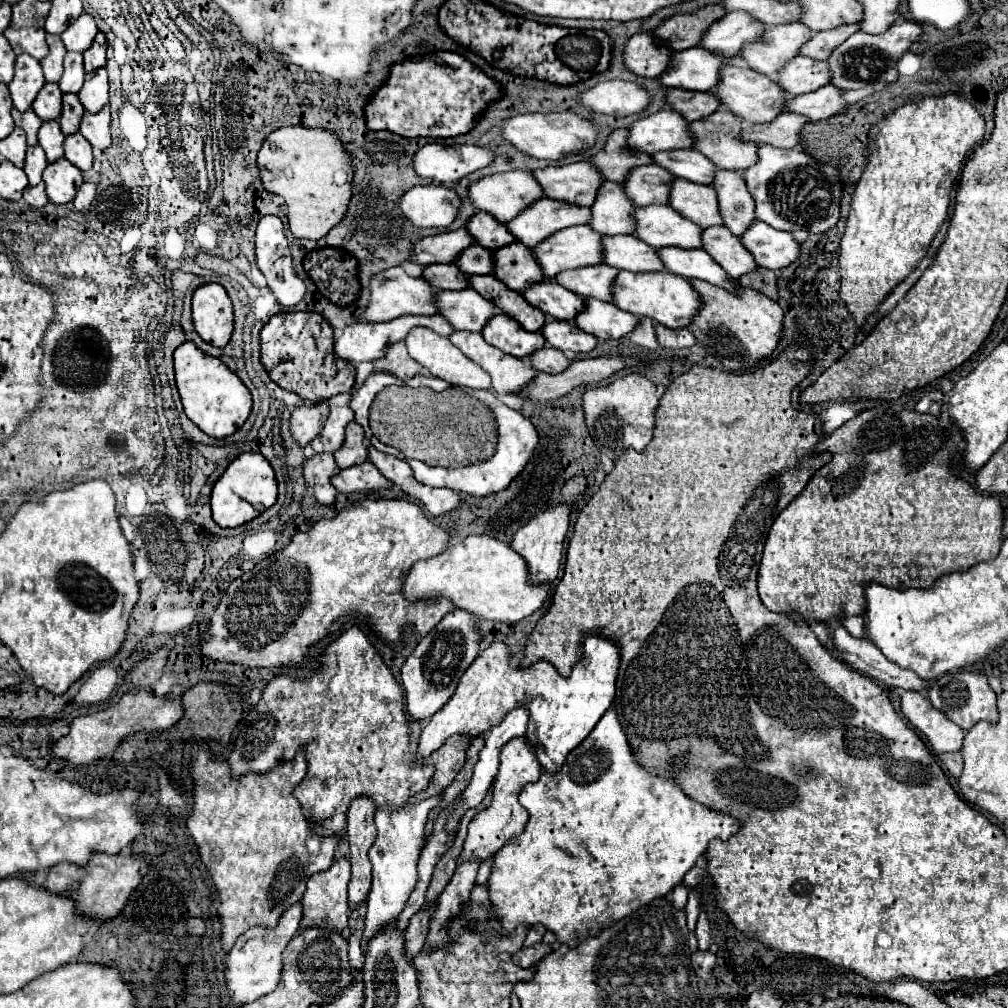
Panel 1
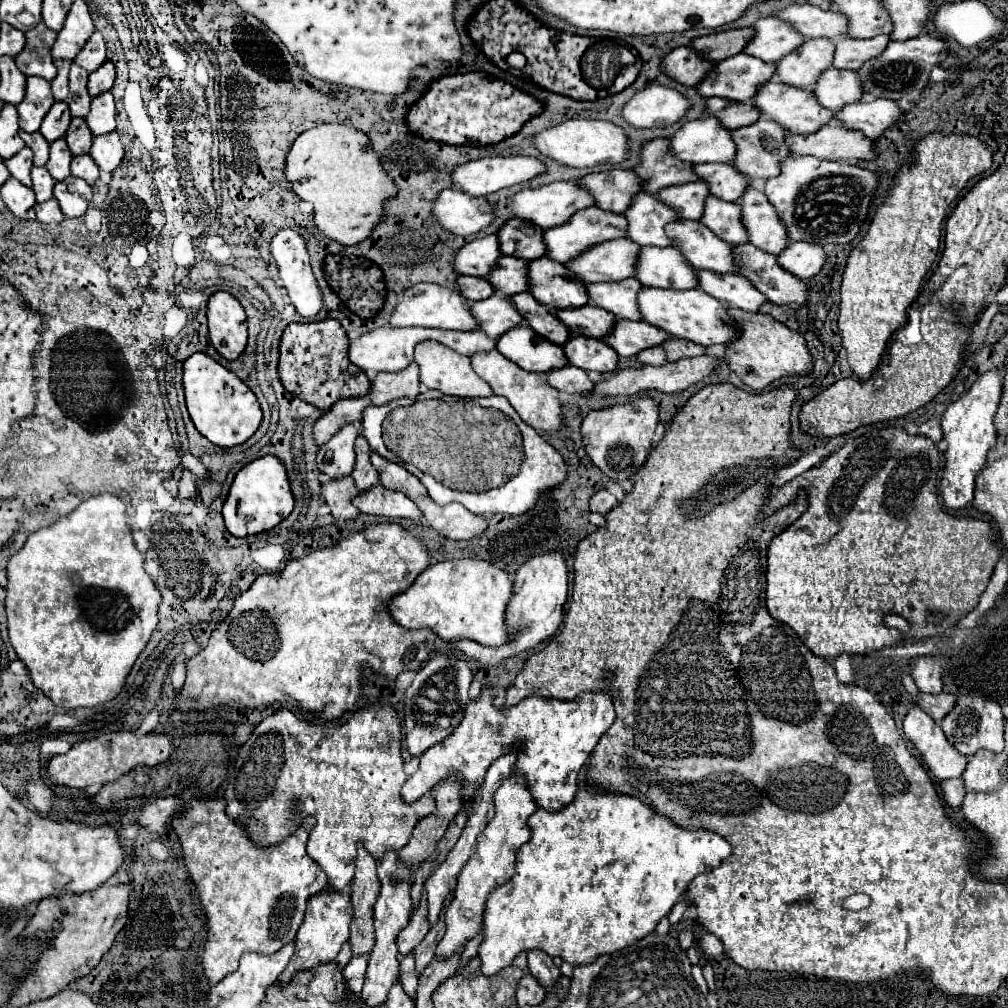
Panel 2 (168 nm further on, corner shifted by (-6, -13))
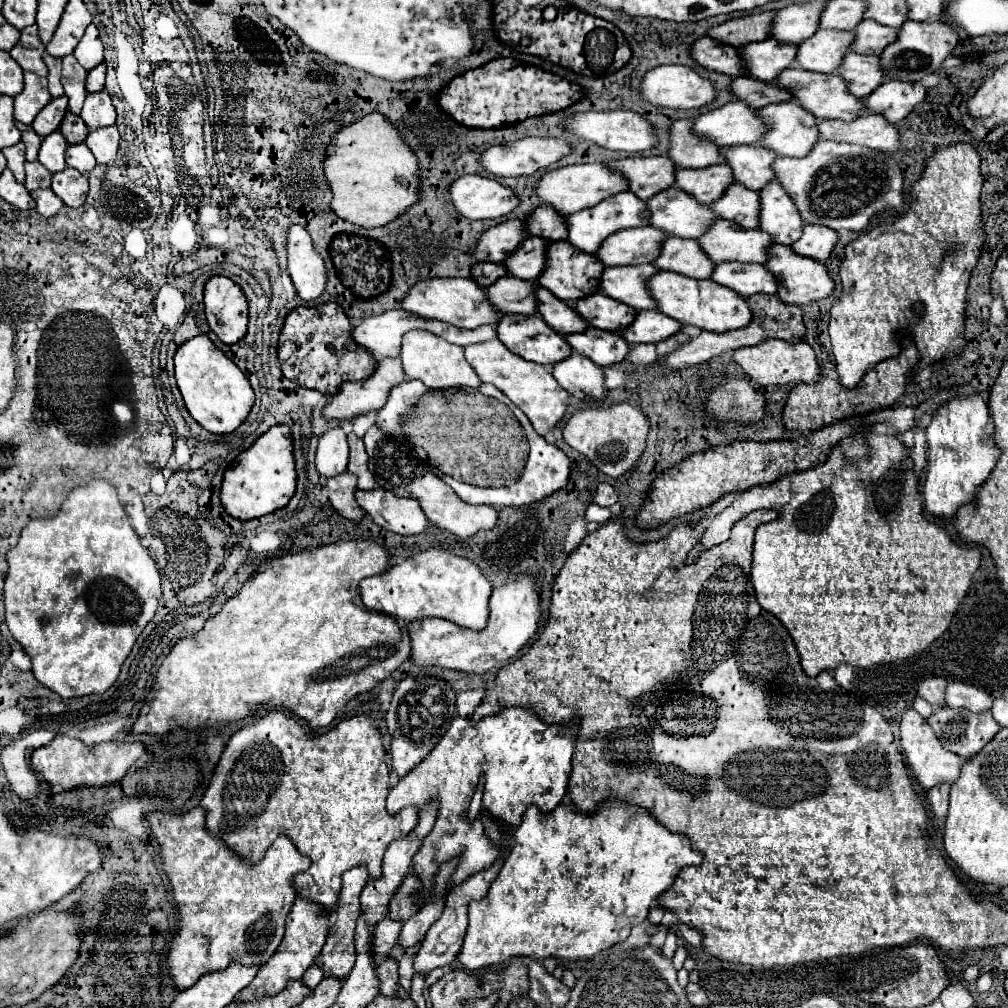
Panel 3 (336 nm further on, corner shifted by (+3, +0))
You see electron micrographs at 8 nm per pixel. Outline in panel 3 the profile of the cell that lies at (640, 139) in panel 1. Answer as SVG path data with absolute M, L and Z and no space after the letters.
M737 100L697 116L693 132L713 140L717 146L755 144L761 140L763 132L767 132L767 124L759 120L757 110Z

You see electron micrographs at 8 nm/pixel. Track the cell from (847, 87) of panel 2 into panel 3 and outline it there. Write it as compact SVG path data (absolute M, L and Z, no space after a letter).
M851 52L845 56L843 68L837 70L837 74L847 82L847 88L859 98L867 98L879 84L883 84L879 56L863 56Z

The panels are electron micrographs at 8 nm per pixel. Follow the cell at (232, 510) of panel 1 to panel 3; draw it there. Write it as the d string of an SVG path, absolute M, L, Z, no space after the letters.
M285 424L269 428L263 436L255 440L251 448L239 454L235 462L225 470L221 486L221 502L225 510L239 520L251 520L265 514L271 514L291 500L297 486L295 458L293 458L293 440L291 430Z

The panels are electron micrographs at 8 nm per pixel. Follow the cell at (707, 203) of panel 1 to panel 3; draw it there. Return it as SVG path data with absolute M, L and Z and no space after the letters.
M731 184L723 198L711 204L711 210L723 216L725 220L733 220L743 228L759 226L759 192L743 188L743 184Z

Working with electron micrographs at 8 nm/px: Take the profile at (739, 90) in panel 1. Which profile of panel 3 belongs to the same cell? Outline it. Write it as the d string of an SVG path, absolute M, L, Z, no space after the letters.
M787 68L779 74L779 78L775 80L779 86L791 90L795 94L795 100L807 108L809 112L813 112L815 116L819 116L817 120L827 120L827 118L839 118L839 120L855 120L861 112L865 112L867 108L863 106L863 100L857 96L851 96L851 92L847 92L847 86L843 84L843 78L837 74L819 74L819 72L809 72L809 70L799 70L799 68Z

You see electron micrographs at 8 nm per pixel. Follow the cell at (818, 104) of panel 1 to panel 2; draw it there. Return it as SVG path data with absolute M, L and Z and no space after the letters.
M866 99L856 105L844 105L836 111L836 119L848 129L860 129L864 137L880 137L884 129L892 127L902 115L896 101L888 99Z

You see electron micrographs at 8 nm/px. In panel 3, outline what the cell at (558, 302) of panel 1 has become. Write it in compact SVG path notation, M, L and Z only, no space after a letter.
M603 292L581 298L577 302L577 310L593 328L609 330L609 332L619 332L619 328L627 328L627 324L635 320L633 308L627 308L617 300L611 300Z

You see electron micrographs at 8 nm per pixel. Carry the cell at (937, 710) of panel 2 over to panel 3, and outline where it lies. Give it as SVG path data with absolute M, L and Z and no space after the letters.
M951 682L947 686L947 706L965 708L965 710L979 714L979 712L991 710L993 698L977 686L963 684L963 682Z

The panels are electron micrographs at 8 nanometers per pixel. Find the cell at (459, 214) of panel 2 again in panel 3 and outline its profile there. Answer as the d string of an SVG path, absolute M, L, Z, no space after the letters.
M461 176L451 186L455 208L467 218L501 218L519 206L515 192L489 176Z

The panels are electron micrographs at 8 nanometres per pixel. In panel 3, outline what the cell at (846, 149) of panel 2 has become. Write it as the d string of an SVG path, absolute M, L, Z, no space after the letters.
M865 114L851 122L823 120L819 124L819 132L823 140L851 142L851 144L869 146L873 150L897 152L901 148L897 128L889 124L881 114Z

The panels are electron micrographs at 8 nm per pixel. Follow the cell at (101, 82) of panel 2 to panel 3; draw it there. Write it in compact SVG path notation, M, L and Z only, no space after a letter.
M99 64L87 74L87 92L99 92L105 86L105 64Z

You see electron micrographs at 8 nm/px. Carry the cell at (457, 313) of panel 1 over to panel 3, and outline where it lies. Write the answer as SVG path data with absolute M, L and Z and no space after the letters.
M503 276L501 280L497 280L487 288L487 296L501 314L535 314L537 286L539 284L535 284L535 280L519 280L515 276Z

